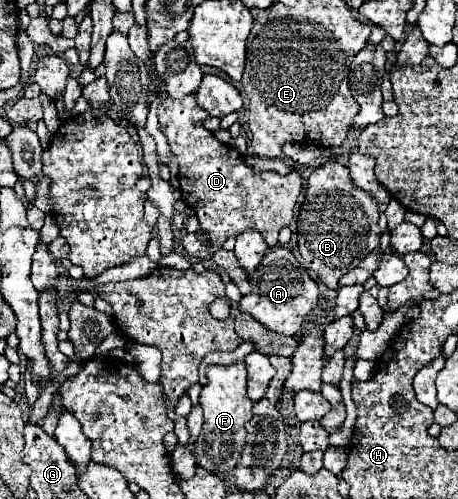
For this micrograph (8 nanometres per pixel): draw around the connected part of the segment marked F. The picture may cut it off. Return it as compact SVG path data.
M236 362L232 366L208 366L208 384L200 392L200 406L204 410L204 426L194 442L198 466L222 476L228 474L240 460L246 444L246 422L252 418L252 402L246 396L246 366Z

